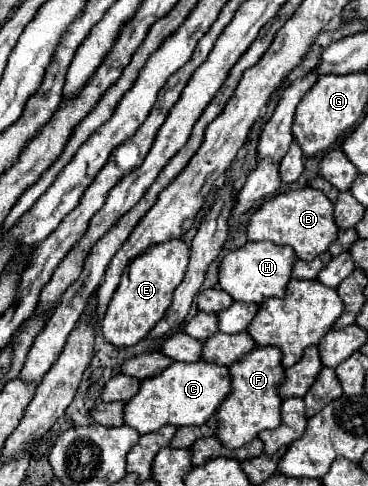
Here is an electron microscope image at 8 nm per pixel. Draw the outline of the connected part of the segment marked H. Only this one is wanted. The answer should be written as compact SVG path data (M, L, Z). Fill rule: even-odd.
M255 241L247 243L231 253L227 253L219 267L219 287L227 291L235 301L245 303L263 303L269 297L285 297L287 283L291 281L293 265L297 257L291 247L275 245L271 241Z

